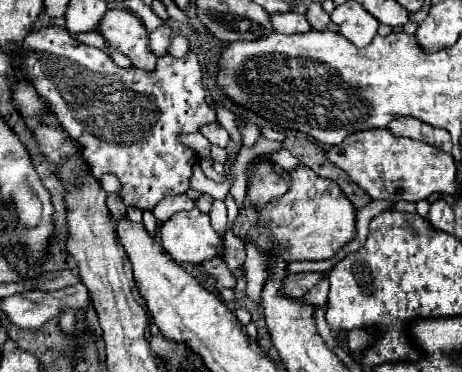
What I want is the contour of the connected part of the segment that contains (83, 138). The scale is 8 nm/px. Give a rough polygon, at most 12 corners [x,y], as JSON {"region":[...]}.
{"region":[[62,26],[22,76],[118,176],[126,206],[190,188],[178,136],[216,122],[194,52],[122,70]]}

